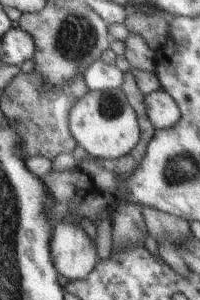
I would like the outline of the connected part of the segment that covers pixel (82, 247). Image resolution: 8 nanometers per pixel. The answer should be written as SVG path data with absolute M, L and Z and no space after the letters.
M79 224L54 227L51 254L57 273L69 281L85 280L95 266L97 244Z

